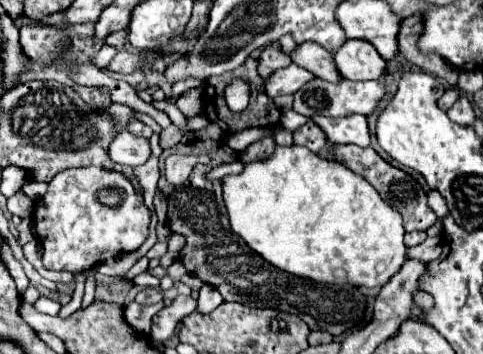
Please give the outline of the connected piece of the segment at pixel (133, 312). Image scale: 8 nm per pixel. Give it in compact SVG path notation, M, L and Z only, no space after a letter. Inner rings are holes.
M130 302L124 308L124 320L130 322L132 328L140 328L140 330L144 330L144 334L148 334L150 332L150 326L152 326L152 318L162 308L164 308L164 302L154 304L154 306L144 306L144 304L138 304L138 302Z

